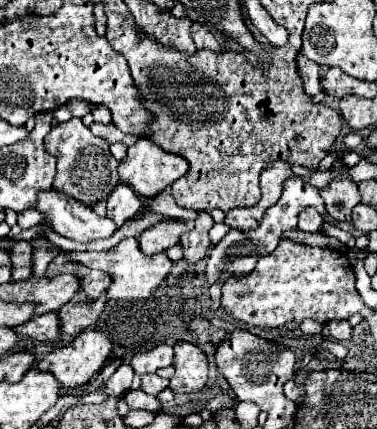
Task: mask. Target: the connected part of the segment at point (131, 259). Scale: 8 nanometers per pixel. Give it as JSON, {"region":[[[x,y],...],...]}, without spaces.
{"region":[[[135,237],[123,239],[123,241],[119,241],[119,245],[115,245],[113,249],[107,249],[107,251],[71,253],[69,259],[83,263],[91,269],[99,269],[99,271],[109,273],[113,277],[113,283],[107,289],[109,299],[147,299],[167,279],[167,275],[173,267],[173,261],[169,259],[167,251],[161,251],[155,255],[143,255],[139,249],[139,241]]]}

